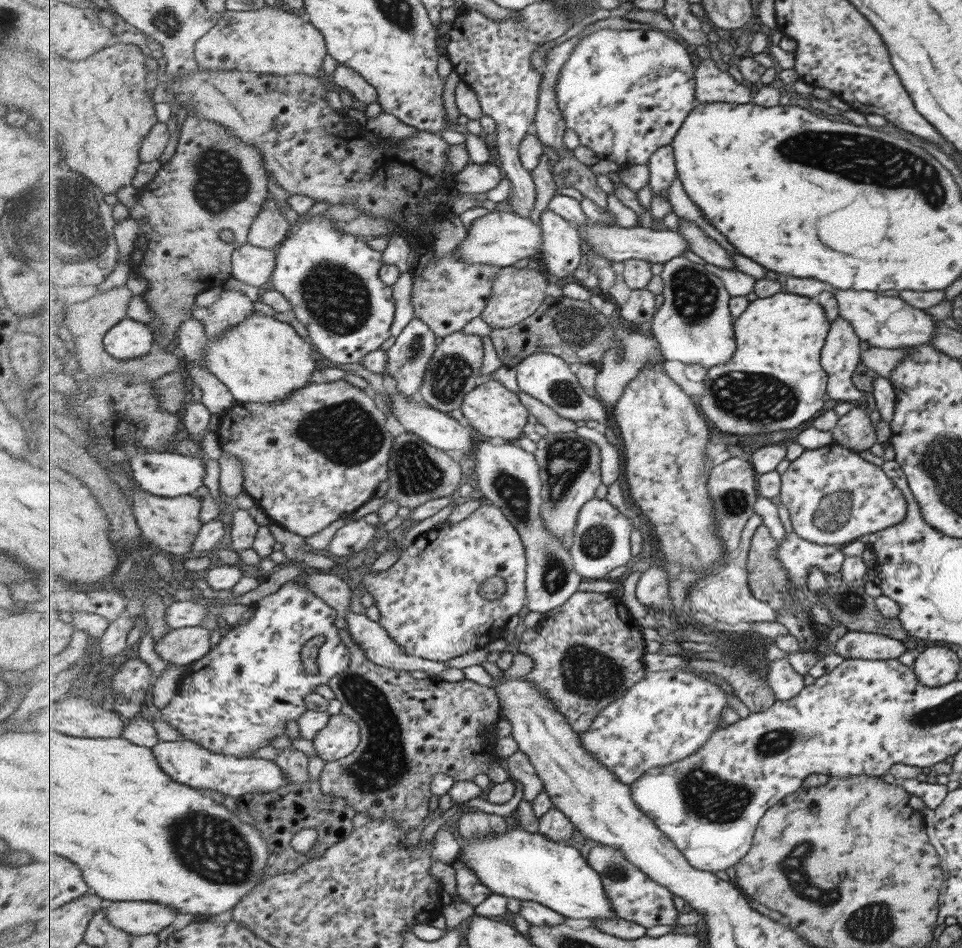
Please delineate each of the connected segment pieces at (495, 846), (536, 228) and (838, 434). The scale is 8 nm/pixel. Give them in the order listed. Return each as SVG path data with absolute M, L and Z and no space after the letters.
M522 828L465 841L457 861L471 866L481 884L495 894L533 900L559 912L567 919L613 920L621 918L608 899L603 879L588 862L588 858L567 844L553 842L540 831L532 833Z
M493 210L472 222L458 248L460 260L463 262L508 267L523 258L540 258L543 254L543 229L538 222L533 222L531 217L525 218L522 214Z
M856 407L838 417L829 434L830 443L859 453L869 449L876 442L867 411Z

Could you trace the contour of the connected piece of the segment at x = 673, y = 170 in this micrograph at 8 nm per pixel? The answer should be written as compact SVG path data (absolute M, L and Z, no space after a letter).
M672 144L662 146L656 153L653 153L648 164L651 171L650 186L653 190L653 196L661 194L666 197L668 202L670 202L668 190L671 188L675 177L678 176L675 157L675 149Z

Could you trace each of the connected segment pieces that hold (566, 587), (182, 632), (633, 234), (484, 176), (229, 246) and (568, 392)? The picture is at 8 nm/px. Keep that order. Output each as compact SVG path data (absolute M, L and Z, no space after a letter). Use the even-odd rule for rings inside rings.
M483 438L477 442L475 452L474 472L478 486L487 502L501 507L507 517L516 527L526 544L528 558L528 577L526 580L526 606L533 612L549 611L559 608L577 591L585 581L574 565L570 548L563 546L562 540L557 538L548 528L541 517L541 477L536 453L526 452L516 442L500 442L490 438Z
M199 625L169 631L154 651L170 665L190 665L211 652L211 646L211 630Z
M589 222L580 226L580 235L583 240L588 242L591 250L596 252L596 254L600 254L613 262L622 263L631 259L639 259L665 264L681 257L685 250L690 250L692 247L685 236L679 234L677 230L671 229L655 231L655 229L640 226L633 228L623 228L619 225L604 227L603 225Z
M471 164L465 168L465 171L455 176L454 184L461 193L488 193L504 178L505 174L499 166Z
M189 111L180 127L178 145L172 159L163 164L150 183L138 190L130 217L145 219L145 223L140 226L131 264L134 272L147 282L143 300L162 322L162 331L156 333L156 340L168 345L160 348L169 350L173 342L177 342L178 330L184 320L191 319L189 310L195 306L199 292L221 287L232 277L234 252L248 242L250 228L270 194L265 173L262 152L255 145L243 142L226 126ZM223 230L231 230L231 242L221 238Z
M549 353L532 354L515 369L518 372L517 380L520 390L553 408L553 411L559 413L559 416L574 421L595 420L599 429L604 426L608 410L600 400L597 400L593 394L589 393L589 390L584 388L575 374L575 367L567 364L560 356Z

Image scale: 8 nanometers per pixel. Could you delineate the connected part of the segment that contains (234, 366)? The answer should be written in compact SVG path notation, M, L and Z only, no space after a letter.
M253 309L252 315L222 337L209 337L204 358L209 371L229 388L237 401L277 404L311 384L309 378L319 368L311 349L309 338L299 336L289 322L280 322Z

